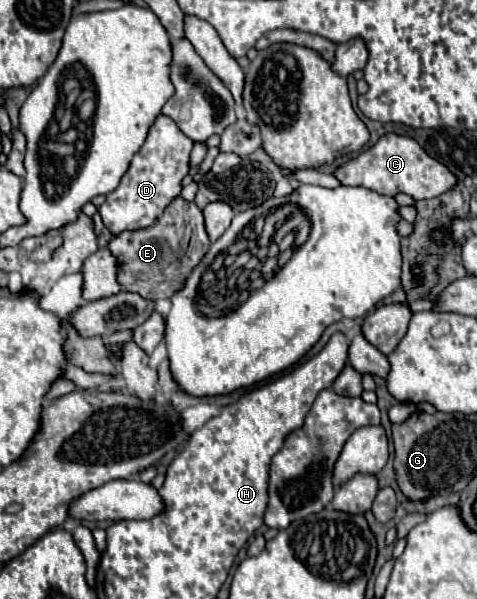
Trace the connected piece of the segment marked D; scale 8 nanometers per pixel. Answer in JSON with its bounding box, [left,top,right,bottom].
[98,116,192,234]

